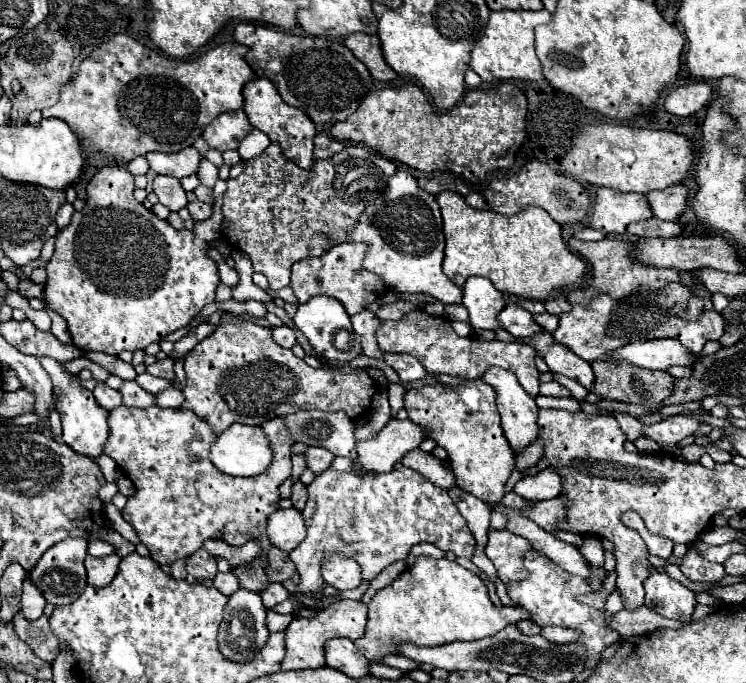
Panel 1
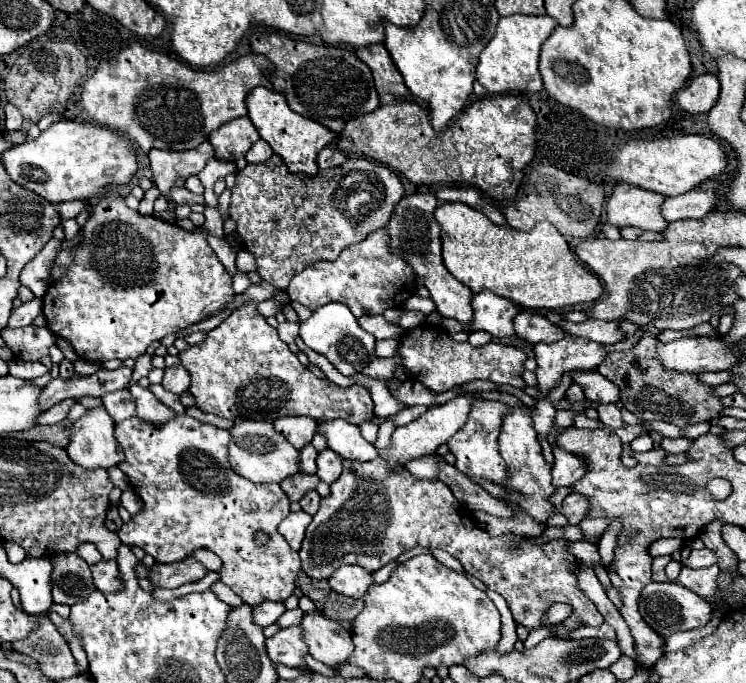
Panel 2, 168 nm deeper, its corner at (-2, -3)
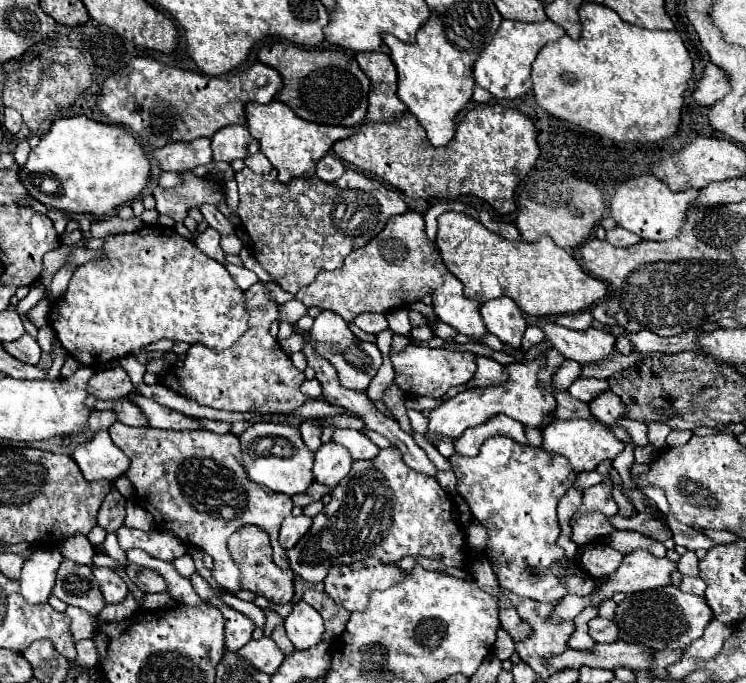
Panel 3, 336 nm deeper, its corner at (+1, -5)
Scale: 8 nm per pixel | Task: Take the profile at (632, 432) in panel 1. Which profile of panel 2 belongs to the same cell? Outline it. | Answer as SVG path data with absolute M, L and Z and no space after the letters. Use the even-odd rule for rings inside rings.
M598 405L596 407L598 411L598 417L604 425L610 425L610 427L622 427L622 415L620 415L620 409L616 405Z

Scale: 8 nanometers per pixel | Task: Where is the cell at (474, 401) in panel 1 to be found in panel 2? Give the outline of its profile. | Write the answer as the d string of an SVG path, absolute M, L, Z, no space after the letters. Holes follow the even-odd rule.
M486 399L474 401L466 425L454 437L448 439L448 447L456 455L456 469L458 471L462 471L466 475L480 477L480 479L488 479L492 483L504 481L506 465L504 465L504 459L498 455L498 435L500 435L502 419L506 413L508 413L506 403L486 401Z

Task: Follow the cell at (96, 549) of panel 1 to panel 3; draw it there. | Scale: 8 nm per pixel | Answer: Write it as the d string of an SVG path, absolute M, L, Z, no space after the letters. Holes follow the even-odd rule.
M73 535L73 537L69 537L69 539L61 545L61 555L63 555L65 559L75 561L75 563L93 565L95 547L89 543L89 539L87 539L85 535Z

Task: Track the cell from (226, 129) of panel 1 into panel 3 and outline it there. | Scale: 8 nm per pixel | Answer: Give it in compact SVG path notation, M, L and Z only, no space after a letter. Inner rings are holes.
M227 125L211 137L211 149L215 161L231 163L257 153L259 143L251 137L247 125Z

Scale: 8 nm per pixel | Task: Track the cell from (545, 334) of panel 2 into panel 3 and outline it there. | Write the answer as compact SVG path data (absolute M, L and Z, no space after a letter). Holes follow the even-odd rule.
M541 323L539 327L553 349L557 349L565 359L573 359L581 365L597 363L613 353L615 337L607 331L593 327L585 331L573 331L555 323Z

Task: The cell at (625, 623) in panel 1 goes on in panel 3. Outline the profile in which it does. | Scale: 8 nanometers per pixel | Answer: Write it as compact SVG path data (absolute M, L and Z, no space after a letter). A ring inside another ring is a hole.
M595 617L589 623L589 635L595 643L613 643L619 639L619 629L613 621L603 619L603 617Z

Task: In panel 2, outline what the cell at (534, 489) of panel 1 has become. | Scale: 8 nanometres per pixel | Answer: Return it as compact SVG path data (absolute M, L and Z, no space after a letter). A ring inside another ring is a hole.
M558 445L552 447L554 453L554 465L552 465L552 483L554 487L566 487L574 485L574 481L582 479L582 473L586 473L586 465L578 461L572 453L566 453L566 449L558 449Z

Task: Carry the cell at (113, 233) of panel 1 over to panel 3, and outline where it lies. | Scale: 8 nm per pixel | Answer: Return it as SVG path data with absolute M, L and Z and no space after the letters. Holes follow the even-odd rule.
M149 225L133 233L115 233L105 237L101 251L105 259L93 259L77 267L63 299L55 301L49 313L49 325L53 327L57 341L81 365L95 367L127 357L163 337L189 345L205 343L211 349L223 351L247 329L243 291L221 263L207 257L193 241L181 237L175 229Z

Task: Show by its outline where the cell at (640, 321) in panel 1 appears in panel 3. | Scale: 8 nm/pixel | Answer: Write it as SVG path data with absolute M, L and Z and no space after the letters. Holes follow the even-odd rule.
M543 349L533 361L507 365L505 369L509 373L509 383L457 393L455 397L447 399L441 407L433 409L429 413L429 425L427 425L427 433L425 433L427 441L431 445L435 445L441 437L457 439L465 429L481 425L481 423L485 423L487 419L491 419L493 415L499 415L499 413L509 415L511 419L517 419L523 425L539 427L543 423L545 415L555 409L555 397L553 397L553 393L547 391L545 385L539 385L539 375L537 375L541 369L547 367L547 351L549 349Z

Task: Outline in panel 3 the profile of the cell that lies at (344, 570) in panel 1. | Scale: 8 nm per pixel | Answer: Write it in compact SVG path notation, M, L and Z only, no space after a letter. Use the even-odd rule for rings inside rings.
M365 559L351 565L331 567L323 583L325 593L329 593L337 605L349 611L363 611L373 589L393 587L403 575L405 571L397 565L385 565L379 563L379 559Z

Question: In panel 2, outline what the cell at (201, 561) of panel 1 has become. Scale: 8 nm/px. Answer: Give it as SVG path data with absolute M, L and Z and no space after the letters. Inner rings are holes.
M186 557L182 561L170 563L170 565L154 563L148 569L150 569L148 581L154 587L162 587L162 589L180 587L184 583L194 583L194 581L198 581L198 579L202 579L206 575L206 569L198 561L194 561L192 557Z

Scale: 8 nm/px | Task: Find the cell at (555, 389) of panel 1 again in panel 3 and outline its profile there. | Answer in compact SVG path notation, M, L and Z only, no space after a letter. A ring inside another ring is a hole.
M579 377L579 379L569 387L569 393L571 393L575 399L579 399L579 401L589 403L593 397L597 397L599 393L603 393L603 391L607 391L607 389L609 389L607 381L581 379L581 377Z

